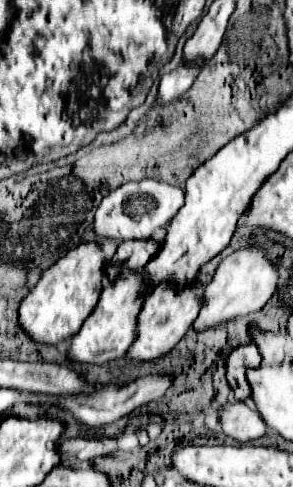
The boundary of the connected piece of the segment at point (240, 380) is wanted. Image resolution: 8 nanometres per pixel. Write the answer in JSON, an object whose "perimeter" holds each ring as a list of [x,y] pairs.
{"perimeter":[[[254,344],[240,346],[236,348],[226,362],[226,378],[230,388],[234,390],[234,396],[238,400],[246,400],[252,392],[248,380],[246,380],[246,370],[248,368],[258,368],[262,362],[262,356]]]}

